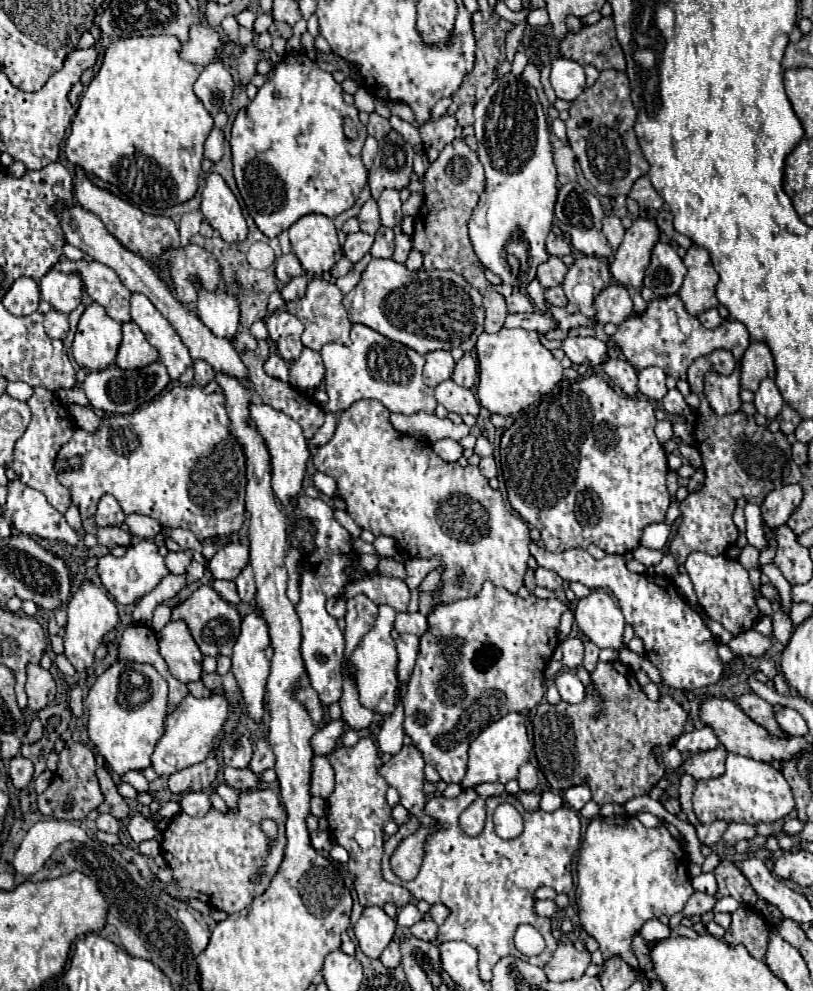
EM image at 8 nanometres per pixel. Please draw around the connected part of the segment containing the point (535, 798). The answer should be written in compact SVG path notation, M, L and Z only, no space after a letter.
M519 792L517 798L527 812L533 812L539 808L539 794L535 794L535 792Z

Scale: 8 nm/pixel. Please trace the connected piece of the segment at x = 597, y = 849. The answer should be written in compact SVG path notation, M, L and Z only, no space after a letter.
M633 816L619 818L595 818L587 826L581 850L577 856L577 886L579 886L579 920L583 930L599 942L603 958L623 958L631 968L639 968L637 956L631 950L633 936L641 930L643 922L659 916L673 916L683 910L685 902L693 894L689 874L685 874L685 850L673 840L667 828L645 828Z

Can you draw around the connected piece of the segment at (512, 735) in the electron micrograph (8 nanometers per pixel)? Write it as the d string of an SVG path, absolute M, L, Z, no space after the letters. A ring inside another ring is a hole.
M511 712L503 716L501 720L493 722L489 728L485 728L469 746L469 760L467 760L467 774L461 782L463 788L473 788L481 782L501 782L507 784L509 780L517 778L517 770L521 764L529 760L531 744L527 738L525 720L521 714Z

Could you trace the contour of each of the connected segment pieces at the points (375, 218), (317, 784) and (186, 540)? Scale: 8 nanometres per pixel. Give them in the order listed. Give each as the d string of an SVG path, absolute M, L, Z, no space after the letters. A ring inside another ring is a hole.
M367 200L367 202L361 206L361 210L359 210L359 214L357 214L357 220L359 220L363 232L375 234L375 232L379 230L379 226L381 226L377 202L375 202L375 200Z
M325 756L313 758L313 774L311 774L311 794L327 800L335 790L335 772Z
M161 528L163 538L171 538L173 542L177 542L183 550L201 550L201 542L195 538L195 534L191 530L183 530L183 528Z

